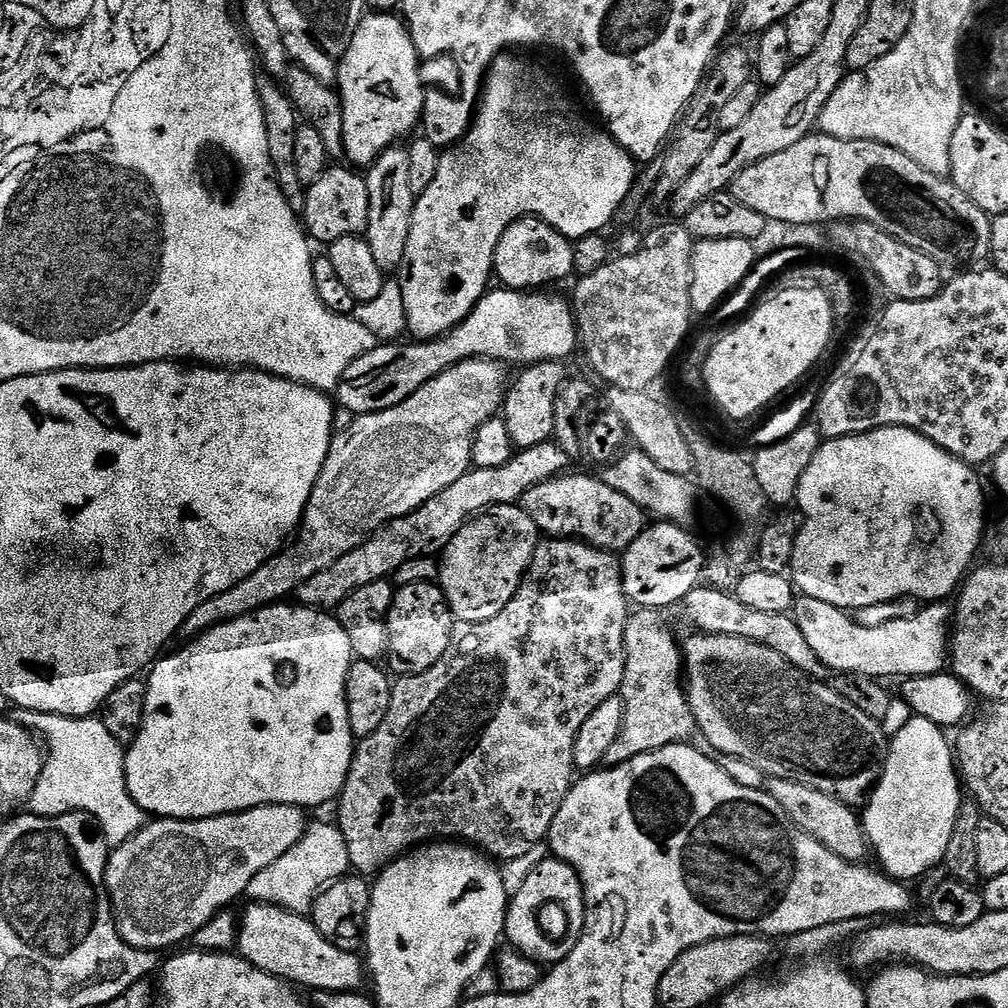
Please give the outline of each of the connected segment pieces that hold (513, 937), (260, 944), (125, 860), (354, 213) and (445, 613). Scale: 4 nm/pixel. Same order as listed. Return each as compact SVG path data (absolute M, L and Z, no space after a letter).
M555 858L544 860L522 882L522 886L517 892L511 893L508 902L508 913L504 919L504 936L507 943L513 948L517 948L526 958L536 961L541 966L551 966L564 960L574 950L578 938L584 930L584 887L578 878L578 874L566 862Z
M255 902L249 904L244 917L241 915L238 920L238 952L258 970L271 976L279 976L281 980L286 980L293 986L299 986L301 989L312 988L311 990L316 992L354 992L361 987L359 984L363 980L365 983L365 961L355 952L338 950L338 946L330 946L330 942L326 942L326 938L318 934L318 930L307 915L287 912L285 908L280 908L276 904Z
M267 804L245 812L231 812L205 820L153 819L145 823L138 834L124 844L115 845L108 857L108 869L104 871L104 882L108 885L108 896L112 899L114 919L120 935L130 946L161 950L175 949L183 940L191 941L206 922L216 913L223 912L241 895L247 893L250 882L266 866L278 862L286 850L290 850L306 831L305 809L289 804Z
M329 166L318 178L318 182L307 185L304 193L302 223L304 231L317 245L327 246L338 242L338 238L367 233L370 218L370 190L368 181L351 167Z
M439 583L415 584L414 586L399 586L396 588L396 597L388 611L388 656L392 660L391 671L400 676L421 676L442 654L446 654L446 646L450 646L454 617L450 606L446 602L444 592Z

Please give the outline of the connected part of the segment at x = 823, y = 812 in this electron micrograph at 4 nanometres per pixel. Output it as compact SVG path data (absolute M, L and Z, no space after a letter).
M771 777L767 781L766 791L786 810L789 818L800 827L810 838L822 842L826 850L838 854L838 858L853 862L863 861L864 848L866 852L866 837L864 821L858 815L857 809L851 804L843 804L837 796L822 794L822 790L814 790L814 786L806 786L802 782L794 782L790 778Z

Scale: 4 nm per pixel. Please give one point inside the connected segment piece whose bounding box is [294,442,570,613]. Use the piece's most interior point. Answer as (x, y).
(426, 531)

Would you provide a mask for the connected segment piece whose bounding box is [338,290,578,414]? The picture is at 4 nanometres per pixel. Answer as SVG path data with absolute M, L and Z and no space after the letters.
M489 290L484 297L474 306L474 310L462 323L451 328L444 336L437 336L435 340L427 342L384 342L374 350L362 354L346 370L346 374L340 379L338 397L352 414L366 412L381 412L387 408L393 408L402 403L410 394L417 392L426 382L430 382L438 374L450 370L463 360L494 360L501 365L520 364L529 366L540 364L544 360L567 361L567 356L578 348L578 329L574 309L567 299L560 296L540 296L544 294L525 295L520 290Z

